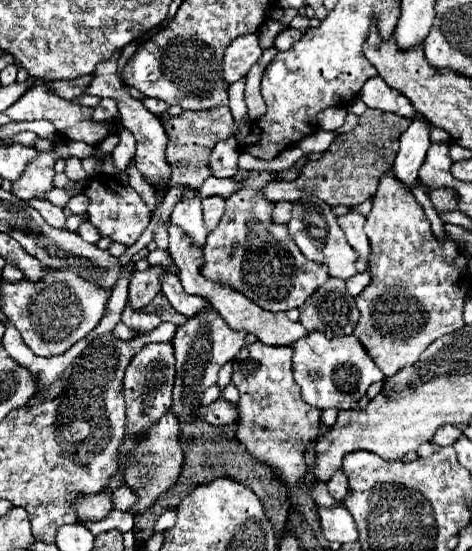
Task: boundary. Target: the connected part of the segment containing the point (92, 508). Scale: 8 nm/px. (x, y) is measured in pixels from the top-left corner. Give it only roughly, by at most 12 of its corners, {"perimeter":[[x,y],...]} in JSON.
{"perimeter":[[118,472],[102,492],[74,502],[78,520],[102,520],[110,510],[110,494],[122,486]]}

